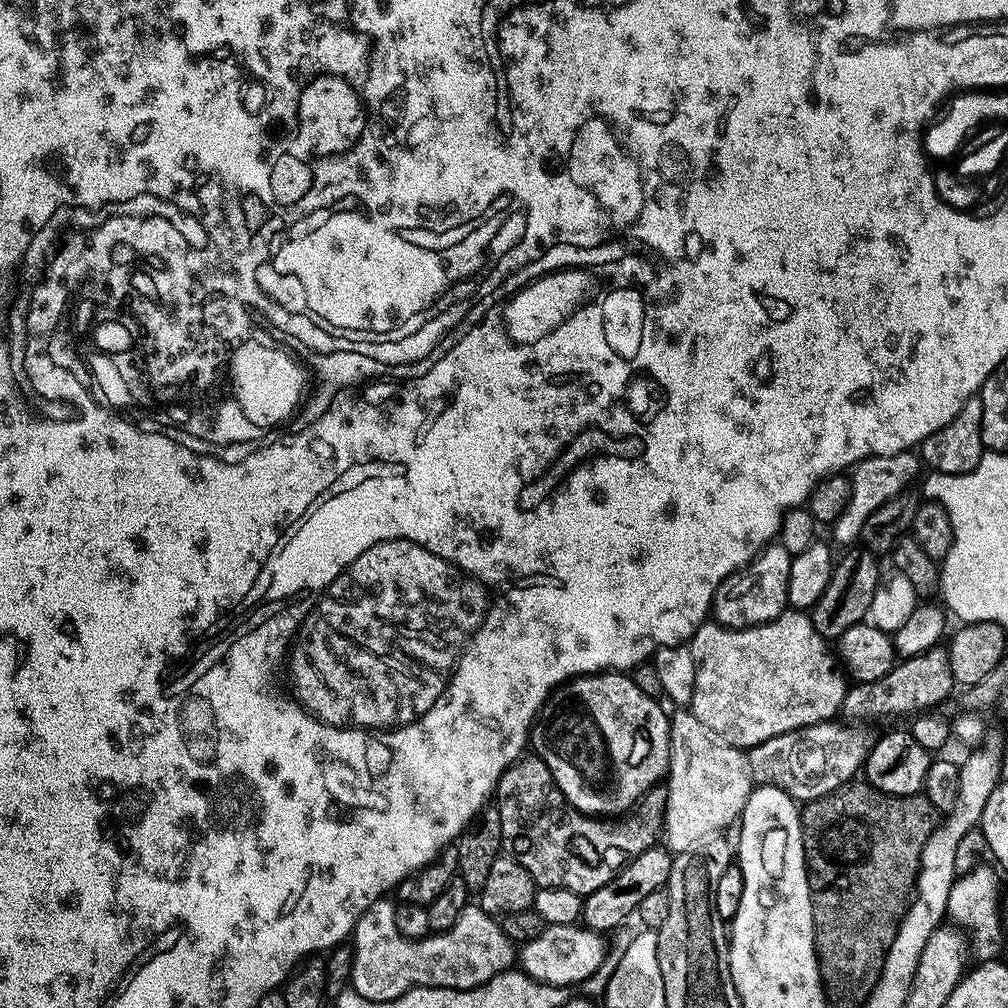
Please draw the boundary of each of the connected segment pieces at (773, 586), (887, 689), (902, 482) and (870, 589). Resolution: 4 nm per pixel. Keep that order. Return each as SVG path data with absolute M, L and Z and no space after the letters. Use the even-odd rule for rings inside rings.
M773 542L744 567L732 572L720 583L712 599L710 612L715 623L726 628L753 628L777 620L789 607L787 586L792 559L781 543Z
M937 646L917 656L901 659L886 675L882 678L878 678L874 682L870 682L869 684L853 683L851 687L845 691L842 716L843 719L848 722L880 720L883 716L905 716L905 718L908 718L917 710L930 710L933 709L930 707L934 704L942 703L943 700L951 694L952 688L954 689L954 681L952 671L950 670L950 662L948 661L947 647Z
M912 450L889 456L867 456L865 460L855 465L850 472L851 492L848 505L834 523L837 542L848 544L844 546L855 545L852 543L860 540L860 531L866 518L870 518L870 514L874 514L874 510L878 510L878 506L882 506L887 500L897 499L901 492L912 486L916 475L918 475L917 480L921 475L920 468L922 469L922 461L919 455Z
M856 550L845 551L848 553L841 560L839 557L835 561L825 592L810 609L814 630L818 630L818 634L829 642L839 640L842 634L846 634L846 630L850 630L850 626L865 623L876 602L876 586L881 575L876 565L877 557L867 550L852 551Z

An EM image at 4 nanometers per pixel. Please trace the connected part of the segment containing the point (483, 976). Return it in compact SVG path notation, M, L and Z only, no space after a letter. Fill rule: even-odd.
M391 899L375 900L368 909L361 914L355 930L350 937L352 944L352 984L351 991L372 1002L390 1002L412 988L453 988L466 990L477 988L490 982L499 972L507 972L513 967L518 952L510 937L500 928L497 917L489 916L478 906L469 906L458 914L458 922L450 926L447 932L429 934L421 940L406 938L394 926L394 910L396 904Z

